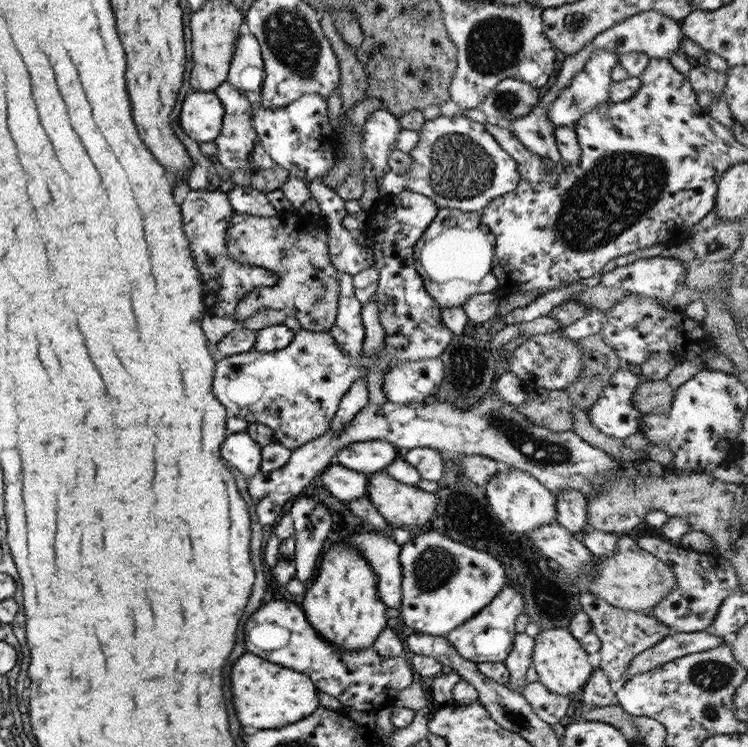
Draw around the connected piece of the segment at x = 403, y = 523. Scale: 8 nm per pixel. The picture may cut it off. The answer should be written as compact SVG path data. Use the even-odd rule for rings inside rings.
M383 469L367 475L367 498L387 523L412 531L418 529L417 526L423 526L425 522L429 522L435 508L433 493L419 490L415 486L401 484L395 478L387 476Z

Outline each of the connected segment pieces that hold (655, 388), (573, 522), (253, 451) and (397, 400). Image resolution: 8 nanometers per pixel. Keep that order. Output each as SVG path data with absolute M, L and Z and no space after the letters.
M665 379L642 380L635 386L631 401L641 414L665 414L671 408L674 388Z
M565 490L555 496L555 522L577 537L587 524L587 502L577 490Z
M227 432L219 454L224 462L236 468L247 479L259 472L260 447L246 432Z
M439 357L429 360L411 360L411 362L397 362L399 366L393 366L383 374L381 389L385 393L385 400L395 404L411 404L431 397L436 393L444 375L443 362Z

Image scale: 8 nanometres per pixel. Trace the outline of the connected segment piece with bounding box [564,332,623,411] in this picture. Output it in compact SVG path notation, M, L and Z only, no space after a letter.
M599 332L576 340L581 349L583 370L571 384L565 386L565 392L571 397L573 406L587 411L599 398L601 390L607 384L609 376L623 366L615 351L603 339Z

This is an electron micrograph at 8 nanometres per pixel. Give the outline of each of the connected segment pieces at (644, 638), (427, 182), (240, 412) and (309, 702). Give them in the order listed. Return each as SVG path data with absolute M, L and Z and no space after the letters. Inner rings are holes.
M581 592L579 594L581 611L583 611L589 620L591 630L595 637L600 641L599 670L607 676L608 684L613 692L623 687L625 681L622 677L629 667L629 663L636 656L645 650L655 647L665 636L671 634L669 627L657 621L655 617L639 614L633 610L625 610L607 604L603 599L589 593Z
M461 114L425 120L415 146L407 153L413 158L410 168L403 176L388 171L379 180L380 196L410 190L431 198L438 209L479 213L491 200L512 192L520 179L516 161L497 144L485 125Z
M300 328L294 331L293 340L281 350L259 352L251 349L233 353L214 362L211 390L215 399L223 405L225 418L237 416L248 423L264 424L273 432L274 442L293 451L324 434L338 408L341 396L351 388L357 378L366 378L369 362L371 357L363 352L359 361L347 359L347 355L333 341L329 332L313 332Z
M253 654L239 656L231 666L231 694L237 720L255 730L281 728L310 716L320 706L317 693L314 683L307 676Z

